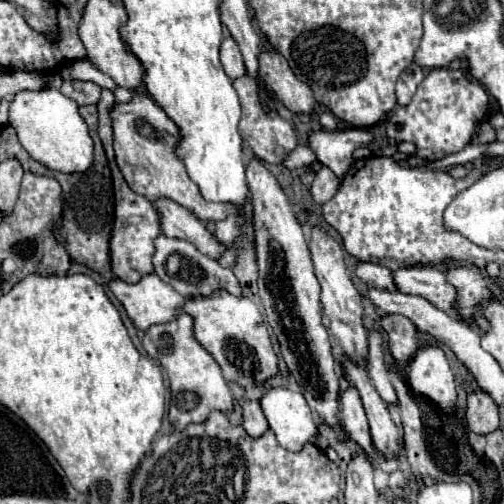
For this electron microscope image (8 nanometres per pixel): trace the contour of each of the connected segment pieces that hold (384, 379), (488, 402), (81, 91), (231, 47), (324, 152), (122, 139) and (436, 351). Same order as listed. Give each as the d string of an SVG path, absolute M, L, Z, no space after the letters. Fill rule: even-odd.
M371 332L371 338L369 338L367 372L369 372L369 378L375 386L375 390L383 398L383 402L389 406L397 406L397 396L395 396L395 390L389 382L389 376L387 376L387 370L383 364L383 348L381 348L381 334L379 332Z
M475 390L467 398L467 426L475 434L489 434L499 428L499 410L495 400L481 392Z
M63 82L61 92L77 104L97 104L101 88L93 82Z
M225 38L223 44L221 44L221 64L223 64L225 74L231 80L235 80L235 78L239 78L247 72L243 56L241 56L241 52L237 48L237 42L233 38Z
M347 128L347 130L321 130L313 132L309 146L315 150L321 164L329 166L339 178L345 176L351 166L351 154L357 146L373 142L373 132L365 128Z
M135 92L129 102L125 104L115 102L115 106L109 110L109 116L113 126L113 150L117 166L123 172L125 182L131 186L131 190L145 196L149 202L167 196L177 204L185 206L187 210L191 210L201 222L219 220L225 218L229 212L235 212L233 206L215 204L201 198L197 184L187 176L183 162L175 156L175 146L179 142L177 126L167 118L167 114L153 102L149 94ZM139 170L149 172L149 184L135 184L135 172Z
M439 346L423 348L409 364L409 386L415 394L421 394L435 402L443 414L453 414L457 408L455 376Z

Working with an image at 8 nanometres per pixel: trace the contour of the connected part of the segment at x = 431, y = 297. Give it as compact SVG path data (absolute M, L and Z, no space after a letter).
M431 264L425 266L409 266L409 268L399 268L393 272L395 286L403 294L417 294L429 300L433 306L447 310L453 318L457 318L453 310L455 302L455 288L447 284L445 274Z

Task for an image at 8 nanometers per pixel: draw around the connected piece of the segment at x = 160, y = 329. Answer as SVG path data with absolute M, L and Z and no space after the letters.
M179 314L171 322L151 326L143 336L143 348L167 370L167 376L171 380L171 394L177 396L173 400L175 404L171 404L169 408L169 420L177 430L183 430L189 422L205 422L209 412L215 408L223 412L233 410L233 394L221 376L219 364L211 358L207 350L203 350L195 342L191 334L191 316Z

